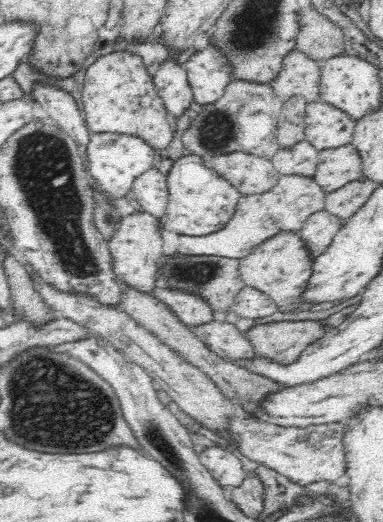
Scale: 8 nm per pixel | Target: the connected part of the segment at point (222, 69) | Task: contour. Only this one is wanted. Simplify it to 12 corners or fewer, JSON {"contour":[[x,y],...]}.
{"contour":[[209,44],[183,64],[197,104],[221,98],[231,62]]}

